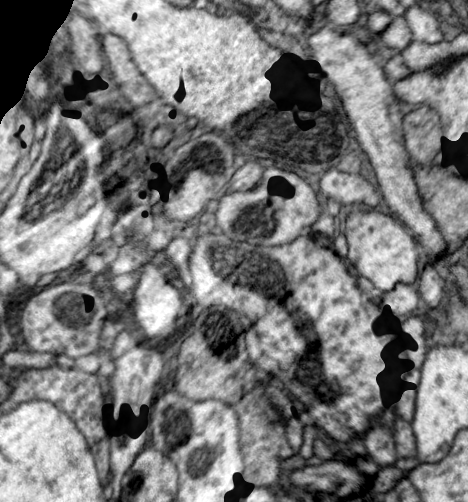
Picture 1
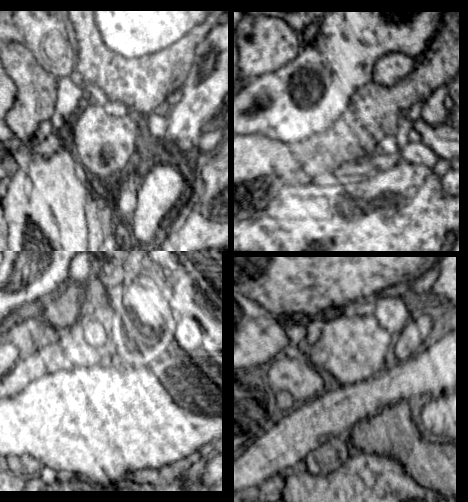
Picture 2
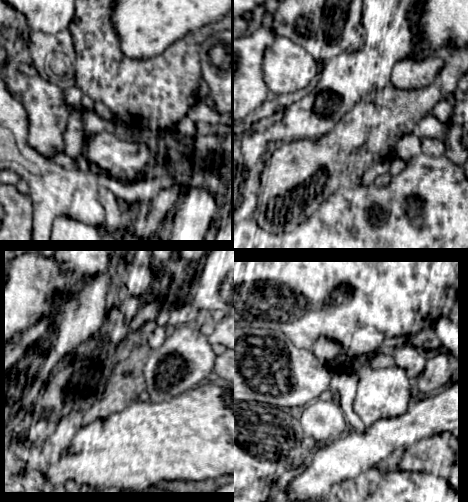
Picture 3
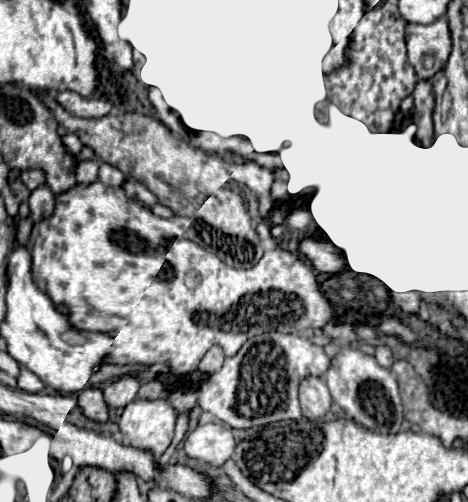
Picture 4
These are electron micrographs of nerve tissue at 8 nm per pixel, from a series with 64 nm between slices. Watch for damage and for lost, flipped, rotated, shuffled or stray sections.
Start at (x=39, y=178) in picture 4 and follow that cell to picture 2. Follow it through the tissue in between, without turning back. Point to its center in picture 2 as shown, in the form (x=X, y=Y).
(x=447, y=142)

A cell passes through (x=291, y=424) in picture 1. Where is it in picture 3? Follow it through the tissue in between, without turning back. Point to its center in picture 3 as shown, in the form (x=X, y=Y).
(x=410, y=147)

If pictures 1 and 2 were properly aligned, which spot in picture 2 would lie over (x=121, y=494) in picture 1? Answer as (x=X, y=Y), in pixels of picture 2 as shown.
(x=238, y=18)

